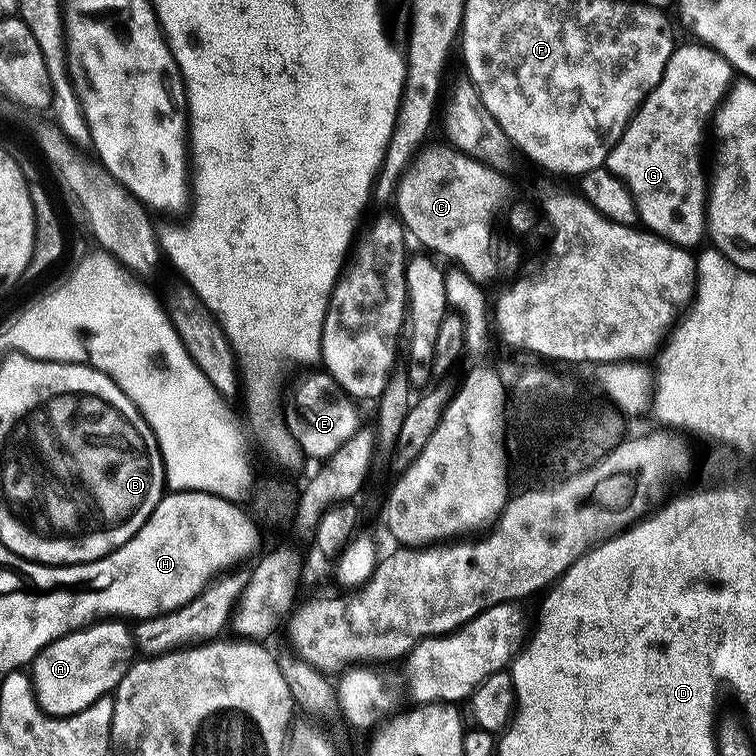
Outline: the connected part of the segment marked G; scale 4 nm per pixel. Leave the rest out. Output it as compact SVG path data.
M699 42L691 43L692 44L684 44L681 48L680 45L673 47L672 53L670 54L670 62L666 62L666 70L662 74L658 86L654 86L654 90L651 94L640 103L636 113L624 128L624 133L620 136L620 140L608 152L606 161L607 168L627 186L632 195L636 203L636 215L639 223L643 225L647 231L658 236L663 236L664 239L668 240L670 243L681 246L693 246L692 244L698 243L700 239L705 239L706 236L706 168L700 165L700 143L704 140L704 127L706 127L707 124L709 127L710 121L713 119L720 101L724 98L734 78L734 69L732 65L729 64L726 57L722 54L718 54L712 48L709 48L707 44L701 44Z

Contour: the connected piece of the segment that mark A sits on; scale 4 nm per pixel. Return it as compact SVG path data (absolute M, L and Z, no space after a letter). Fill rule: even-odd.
M97 622L50 642L30 665L32 690L40 709L50 716L72 716L100 696L115 693L134 660L134 641L124 622Z

